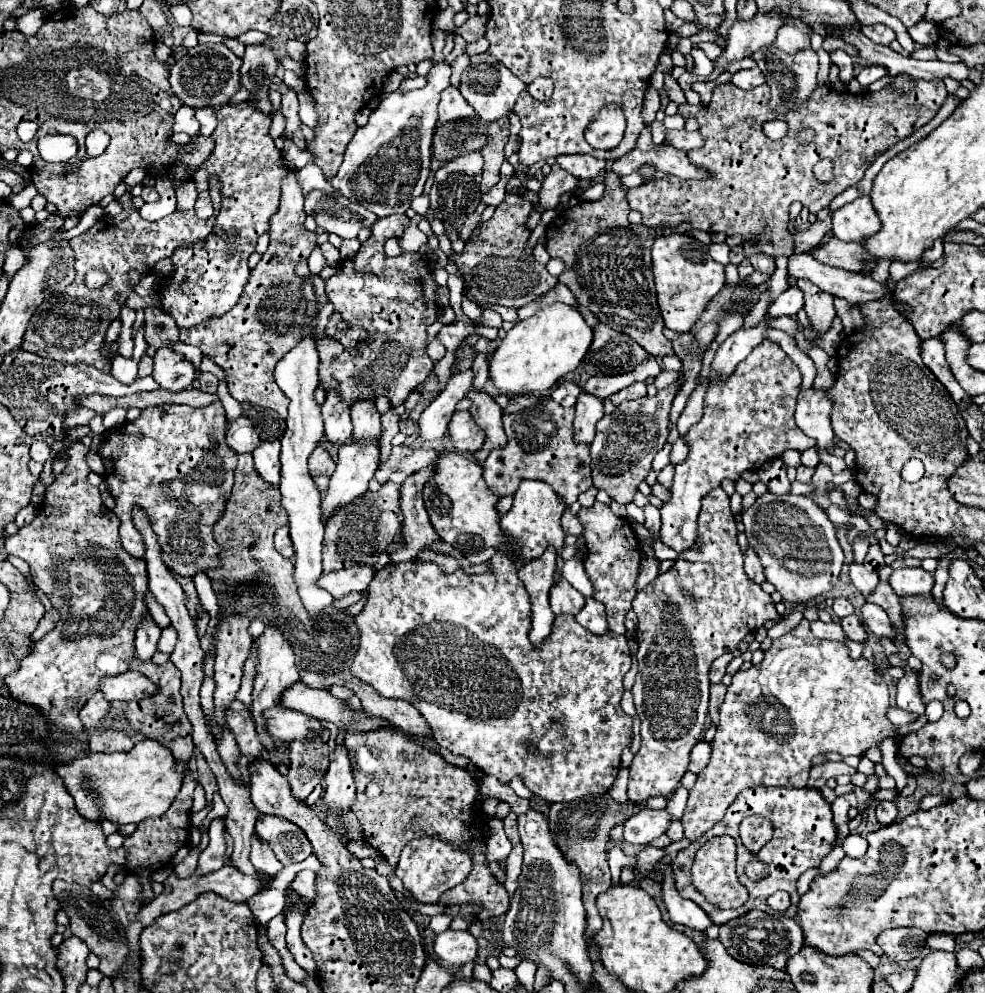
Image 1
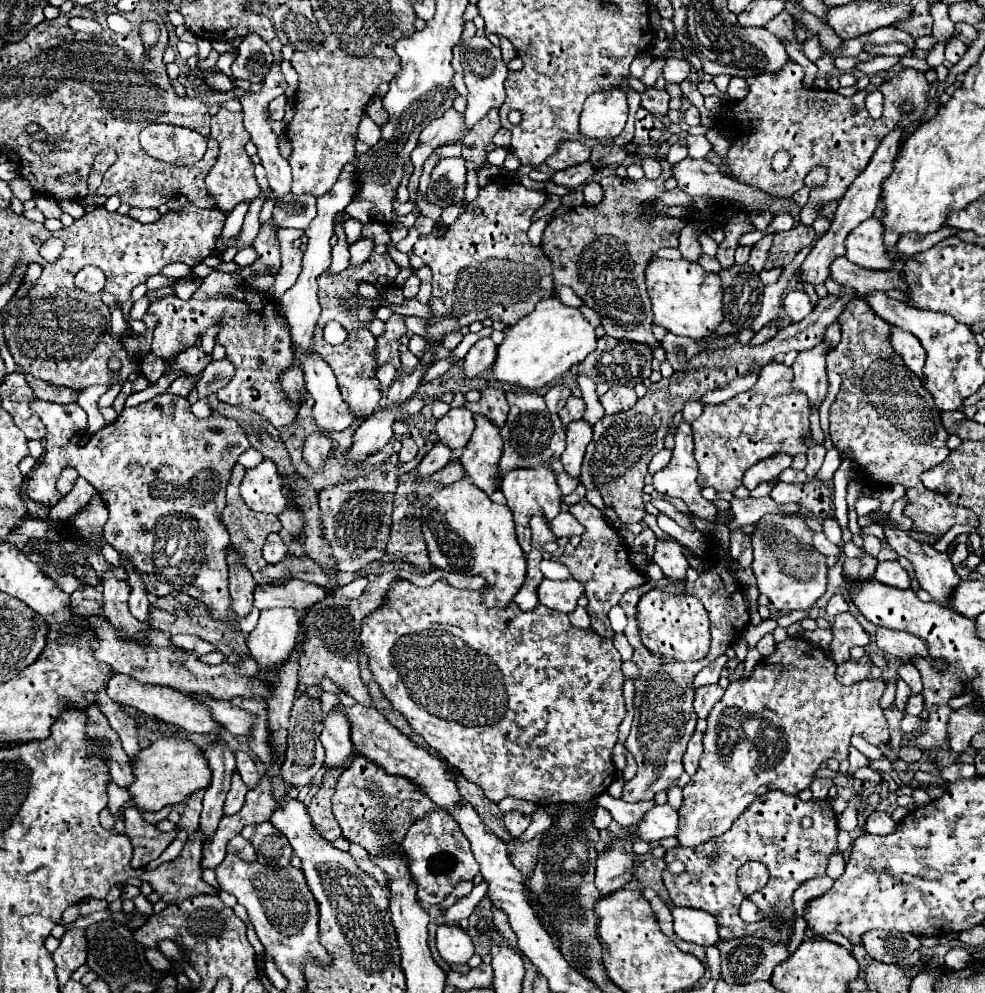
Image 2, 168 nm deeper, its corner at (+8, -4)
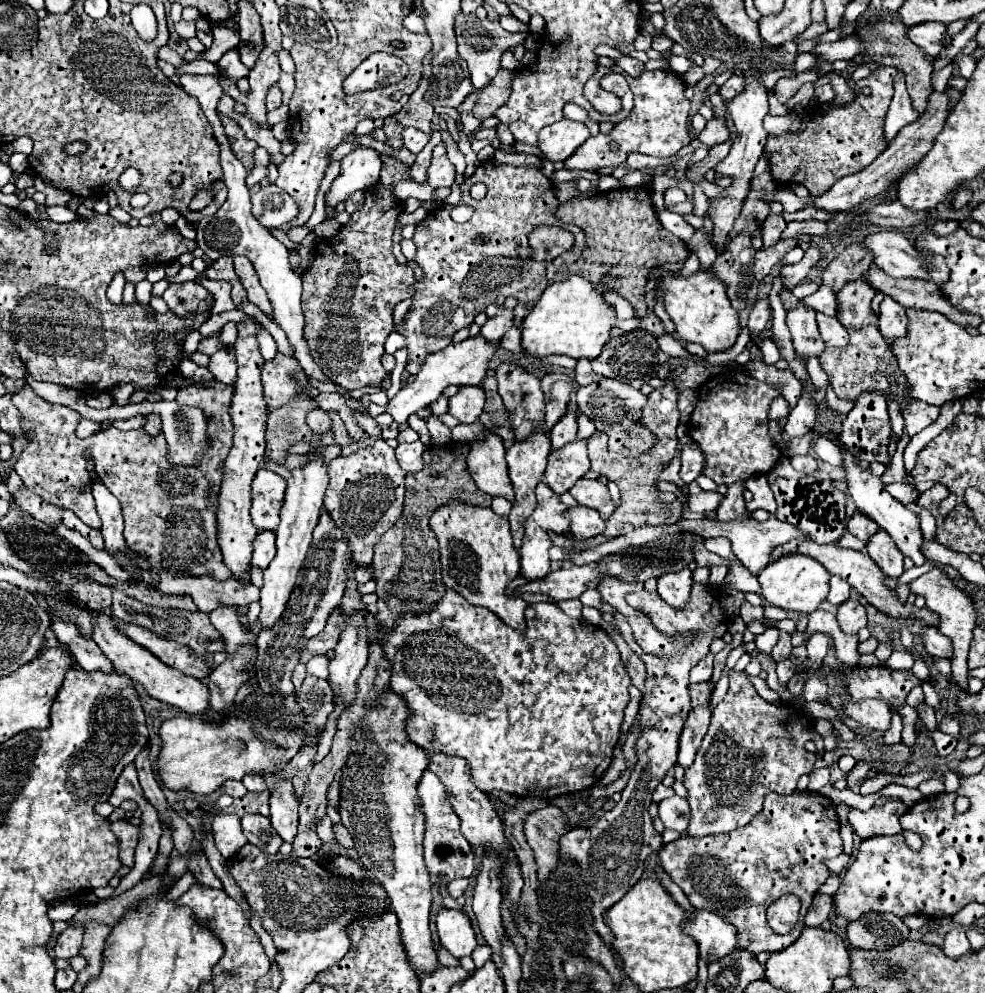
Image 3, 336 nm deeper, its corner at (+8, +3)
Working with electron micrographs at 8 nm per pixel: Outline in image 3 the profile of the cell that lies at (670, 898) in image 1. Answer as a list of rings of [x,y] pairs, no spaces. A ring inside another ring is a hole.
[[[712,911],[690,913],[690,923],[684,925],[684,931],[698,941],[700,959],[706,963],[714,963],[738,947],[734,925],[722,921]]]

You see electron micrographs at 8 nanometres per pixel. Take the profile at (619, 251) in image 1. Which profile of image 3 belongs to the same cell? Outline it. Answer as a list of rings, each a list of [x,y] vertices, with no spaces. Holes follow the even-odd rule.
[[[614,189],[584,199],[574,197],[558,207],[556,217],[562,223],[582,227],[588,239],[588,249],[568,267],[548,267],[548,281],[556,283],[568,279],[570,275],[582,275],[592,283],[606,283],[612,291],[618,291],[636,307],[636,317],[646,315],[644,295],[650,269],[668,263],[684,263],[690,255],[686,243],[660,225],[648,189]]]

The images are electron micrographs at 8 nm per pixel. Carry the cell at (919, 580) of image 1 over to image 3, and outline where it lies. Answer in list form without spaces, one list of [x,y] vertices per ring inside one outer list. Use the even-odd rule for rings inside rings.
[[[878,529],[878,533],[874,533],[874,537],[866,541],[866,553],[882,569],[886,577],[898,579],[904,573],[902,567],[904,555],[898,551],[896,543],[890,539],[890,535],[886,535],[886,531]]]

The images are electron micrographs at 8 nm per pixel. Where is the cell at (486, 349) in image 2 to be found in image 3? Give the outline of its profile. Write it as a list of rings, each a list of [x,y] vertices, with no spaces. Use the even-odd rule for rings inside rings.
[[[500,311],[500,313],[496,313],[494,317],[490,317],[490,319],[484,323],[480,335],[482,335],[486,341],[496,343],[496,341],[500,341],[500,339],[504,337],[504,333],[506,333],[510,327],[514,327],[512,315],[506,313],[506,311]]]

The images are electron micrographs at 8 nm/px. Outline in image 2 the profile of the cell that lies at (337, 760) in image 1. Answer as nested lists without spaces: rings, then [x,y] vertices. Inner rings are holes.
[[[332,710],[328,718],[324,720],[324,730],[320,734],[320,742],[326,750],[324,756],[324,770],[330,772],[334,768],[340,768],[342,762],[352,754],[352,742],[350,742],[350,724],[346,718]]]

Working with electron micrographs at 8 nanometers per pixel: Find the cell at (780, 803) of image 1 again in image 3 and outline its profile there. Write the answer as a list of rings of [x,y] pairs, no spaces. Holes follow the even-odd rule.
[[[794,791],[792,795],[768,793],[764,809],[746,827],[738,827],[728,835],[680,837],[664,845],[658,857],[664,871],[696,909],[714,911],[732,923],[738,929],[738,945],[758,955],[762,951],[782,951],[798,939],[814,893],[830,875],[824,861],[840,853],[842,839],[834,803],[814,791]],[[722,887],[740,889],[742,899],[722,899]],[[788,893],[800,899],[802,909],[796,927],[786,935],[778,935],[766,921],[766,909]]]

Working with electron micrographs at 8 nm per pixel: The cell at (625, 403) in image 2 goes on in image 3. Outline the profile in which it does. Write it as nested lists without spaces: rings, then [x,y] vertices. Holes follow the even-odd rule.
[[[600,379],[596,383],[590,383],[586,387],[580,387],[576,393],[576,405],[578,411],[586,417],[590,417],[598,431],[604,431],[608,435],[608,447],[620,455],[626,457],[638,457],[650,451],[656,443],[656,435],[650,433],[644,425],[640,425],[642,407],[646,405],[646,395],[642,395],[638,389],[618,381],[618,379]]]

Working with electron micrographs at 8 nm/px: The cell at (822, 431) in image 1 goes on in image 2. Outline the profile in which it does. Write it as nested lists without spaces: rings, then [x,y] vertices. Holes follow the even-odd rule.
[[[818,344],[806,352],[800,352],[800,356],[792,364],[792,390],[806,394],[810,406],[822,406],[828,396],[830,384],[826,380],[826,352],[828,348],[824,344]]]

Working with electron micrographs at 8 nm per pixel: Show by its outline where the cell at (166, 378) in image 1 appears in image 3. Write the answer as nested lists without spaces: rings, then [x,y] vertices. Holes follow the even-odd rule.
[[[206,337],[202,343],[200,343],[200,347],[198,347],[198,351],[200,353],[206,353],[206,355],[214,355],[218,349],[224,349],[226,345],[220,341],[220,339],[216,339],[216,337]]]

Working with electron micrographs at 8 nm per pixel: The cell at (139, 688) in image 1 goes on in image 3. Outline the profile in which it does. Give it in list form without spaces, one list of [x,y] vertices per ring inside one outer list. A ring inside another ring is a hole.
[[[246,775],[246,777],[242,779],[242,783],[244,783],[244,787],[246,787],[248,791],[252,791],[252,793],[262,793],[262,791],[268,789],[266,781],[264,781],[260,775]]]

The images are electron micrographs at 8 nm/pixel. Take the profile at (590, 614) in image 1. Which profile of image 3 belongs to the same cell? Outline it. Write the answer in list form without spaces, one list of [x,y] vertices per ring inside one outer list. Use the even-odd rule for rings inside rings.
[[[580,599],[562,601],[562,603],[558,603],[558,607],[560,607],[566,615],[570,615],[570,617],[580,617],[580,615],[582,615],[582,603],[580,603]]]

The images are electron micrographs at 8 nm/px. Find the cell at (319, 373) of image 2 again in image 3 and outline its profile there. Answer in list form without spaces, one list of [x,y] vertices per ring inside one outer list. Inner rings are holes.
[[[182,75],[180,77],[180,87],[188,95],[192,95],[192,97],[196,97],[200,101],[200,107],[206,113],[210,125],[212,125],[214,139],[218,141],[218,149],[220,149],[220,165],[224,169],[224,183],[228,187],[228,199],[218,209],[218,213],[214,213],[212,217],[204,217],[196,225],[196,233],[198,233],[196,243],[206,253],[206,257],[210,257],[212,261],[216,261],[222,255],[246,255],[254,263],[256,273],[260,277],[260,285],[266,289],[266,293],[270,297],[270,303],[274,307],[274,319],[284,329],[284,333],[288,335],[288,341],[290,341],[290,345],[296,351],[298,363],[302,365],[302,369],[310,377],[328,383],[328,377],[314,363],[314,359],[310,355],[310,349],[308,349],[308,343],[306,343],[306,339],[302,335],[302,327],[304,327],[304,315],[302,315],[302,309],[300,309],[302,279],[300,279],[300,275],[296,275],[290,269],[288,249],[266,227],[262,227],[254,219],[254,215],[250,211],[250,191],[246,187],[246,175],[248,175],[248,171],[236,159],[236,155],[230,151],[230,143],[226,139],[226,133],[224,133],[224,127],[222,127],[222,121],[220,121],[220,115],[218,115],[218,109],[216,109],[218,101],[220,101],[220,97],[224,93],[222,85],[220,85],[220,81],[218,81],[216,75]]]

